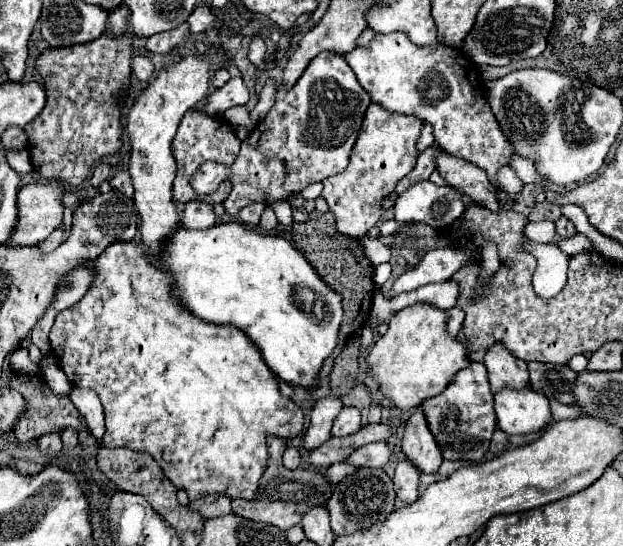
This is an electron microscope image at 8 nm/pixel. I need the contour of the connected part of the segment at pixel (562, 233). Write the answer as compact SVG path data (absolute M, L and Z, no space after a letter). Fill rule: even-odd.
M560 217L560 219L556 221L556 233L558 233L558 237L560 237L560 239L572 237L572 235L576 233L576 229L574 229L574 223L572 223L572 221L568 221L566 217Z

